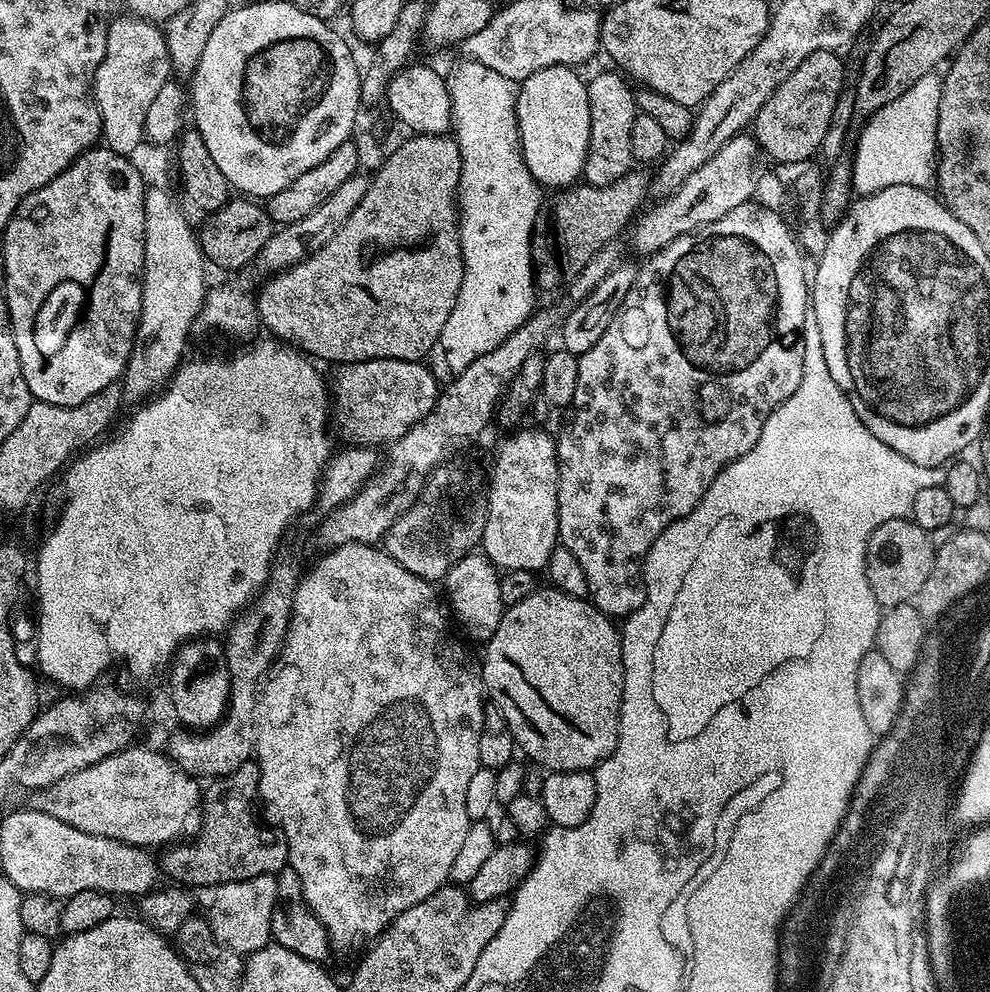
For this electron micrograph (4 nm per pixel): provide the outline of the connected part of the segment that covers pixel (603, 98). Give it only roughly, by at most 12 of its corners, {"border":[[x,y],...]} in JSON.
{"border":[[619,71],[587,81],[590,146],[583,179],[595,188],[634,168],[638,111]]}

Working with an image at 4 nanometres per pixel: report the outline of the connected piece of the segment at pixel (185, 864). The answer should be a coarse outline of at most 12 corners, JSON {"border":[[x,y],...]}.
{"border":[[255,759],[203,789],[200,828],[158,867],[189,890],[271,876],[288,843],[256,821]]}

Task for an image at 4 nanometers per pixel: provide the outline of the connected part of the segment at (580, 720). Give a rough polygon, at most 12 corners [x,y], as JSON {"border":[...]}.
{"border":[[551,586],[509,604],[482,688],[548,772],[616,748],[605,612]]}

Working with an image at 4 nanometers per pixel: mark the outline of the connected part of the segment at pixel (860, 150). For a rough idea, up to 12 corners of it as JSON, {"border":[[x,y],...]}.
{"border":[[939,75],[867,117],[853,189],[928,188]]}

